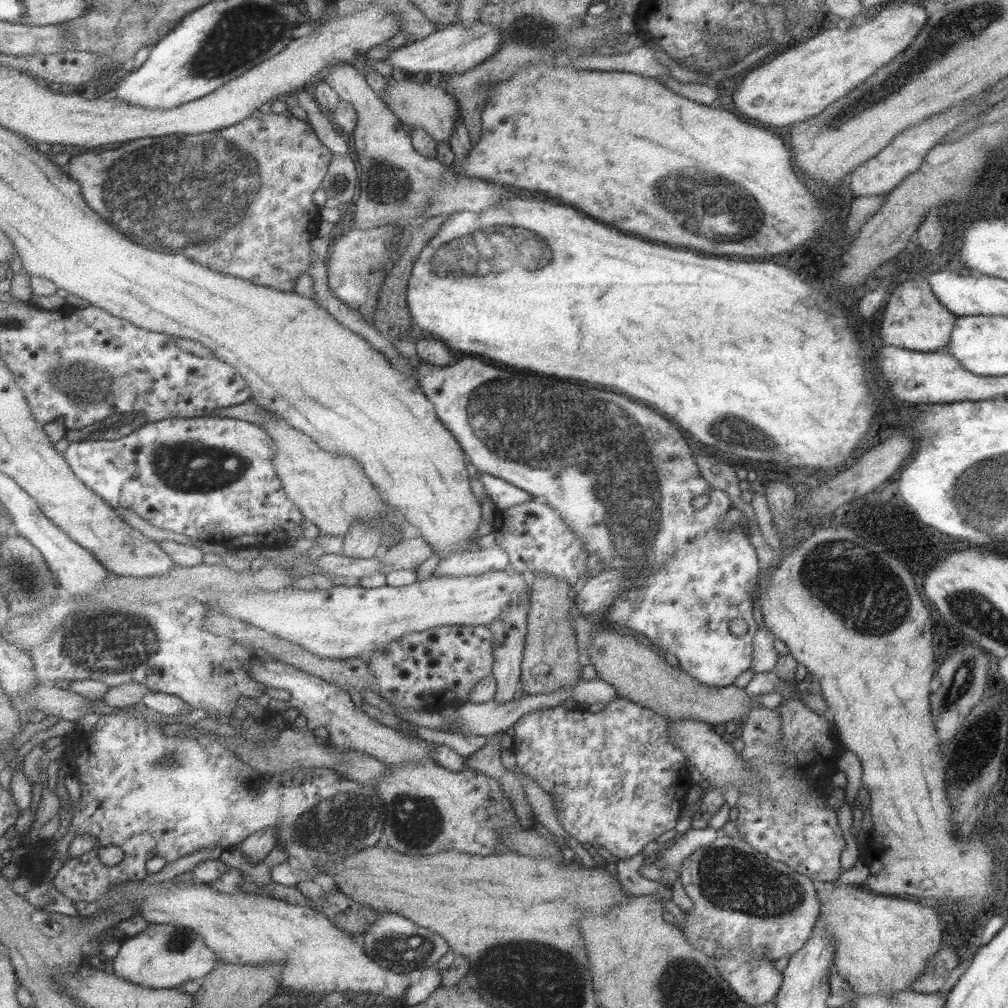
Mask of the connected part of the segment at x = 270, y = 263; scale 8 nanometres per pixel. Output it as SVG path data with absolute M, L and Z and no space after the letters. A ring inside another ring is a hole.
M257 109L247 119L240 121L238 124L228 126L225 129L194 135L167 134L167 136L159 136L159 138L145 137L141 138L141 140L125 142L117 150L90 150L79 155L73 155L68 160L65 169L68 172L67 176L79 184L79 194L84 198L87 206L103 220L106 220L114 229L125 235L125 238L128 238L130 241L143 247L148 247L149 250L186 256L195 264L242 278L256 285L269 287L281 292L293 292L296 278L301 273L307 272L310 262L314 258L311 243L316 239L316 231L320 222L320 208L313 205L311 194L313 194L315 189L320 187L332 156L332 152L319 142L312 126L307 121L294 118L288 111L273 115L271 112L261 114L259 109ZM267 140L277 140L277 142L279 140L287 140L287 142L293 142L295 146L267 146Z

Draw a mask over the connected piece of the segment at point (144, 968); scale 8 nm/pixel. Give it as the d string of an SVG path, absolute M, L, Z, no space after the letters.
M150 923L132 937L122 938L112 960L116 977L149 988L177 987L187 980L202 981L218 962L197 931L173 923Z

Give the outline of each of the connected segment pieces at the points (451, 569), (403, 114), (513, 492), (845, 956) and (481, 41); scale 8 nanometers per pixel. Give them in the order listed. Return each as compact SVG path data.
M496 545L475 552L455 552L438 561L432 576L473 576L489 571L509 570L505 550Z
M388 75L386 89L380 94L380 100L386 108L402 123L414 128L425 130L435 140L448 142L448 138L454 129L454 120L460 114L460 106L451 94L447 94L441 86L435 83L413 82L409 77Z
M476 471L477 480L481 482L484 494L494 504L495 510L505 510L518 504L523 504L533 498L528 492L513 486L510 482L505 482L501 478Z
M839 880L827 881L821 890L816 891L818 900L818 918L815 927L826 930L828 943L833 947L832 965L843 980L857 991L857 994L883 992L891 998L897 991L910 990L910 984L925 966L926 960L932 957L943 945L939 914L935 909L917 903L915 900L901 896L881 895L866 890L855 884L843 884Z
M481 21L476 22L476 24L470 26L470 28L462 28L459 24L450 24L443 30L434 30L431 35L419 41L411 41L405 46L393 50L378 67L386 74L389 74L391 71L393 73L409 74L418 72L425 72L432 75L459 74L474 68L477 64L481 64L485 58L493 56L493 54L499 50L499 44L501 44L501 32L498 32L498 30L492 26L483 24Z

